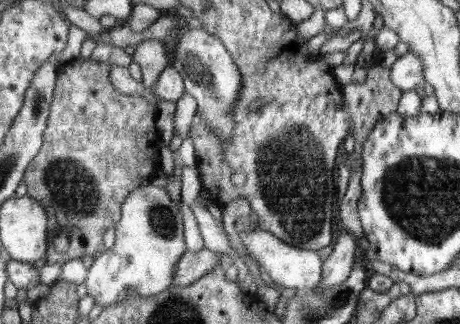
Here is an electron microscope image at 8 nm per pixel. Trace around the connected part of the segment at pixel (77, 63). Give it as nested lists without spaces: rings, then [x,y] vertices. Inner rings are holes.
[[[75,58],[63,64],[57,72],[57,90],[55,100],[51,102],[51,112],[47,128],[43,134],[43,146],[39,154],[29,164],[29,170],[23,176],[27,186],[27,196],[37,200],[49,216],[49,256],[47,264],[65,264],[73,258],[95,258],[95,250],[103,246],[103,232],[111,226],[117,226],[121,220],[121,202],[127,198],[143,178],[155,168],[153,154],[159,150],[155,136],[155,108],[145,96],[125,96],[111,84],[111,66],[107,62],[95,62],[89,58]],[[55,212],[65,212],[65,218],[73,228],[79,230],[79,236],[69,236],[67,252],[55,252]]]

